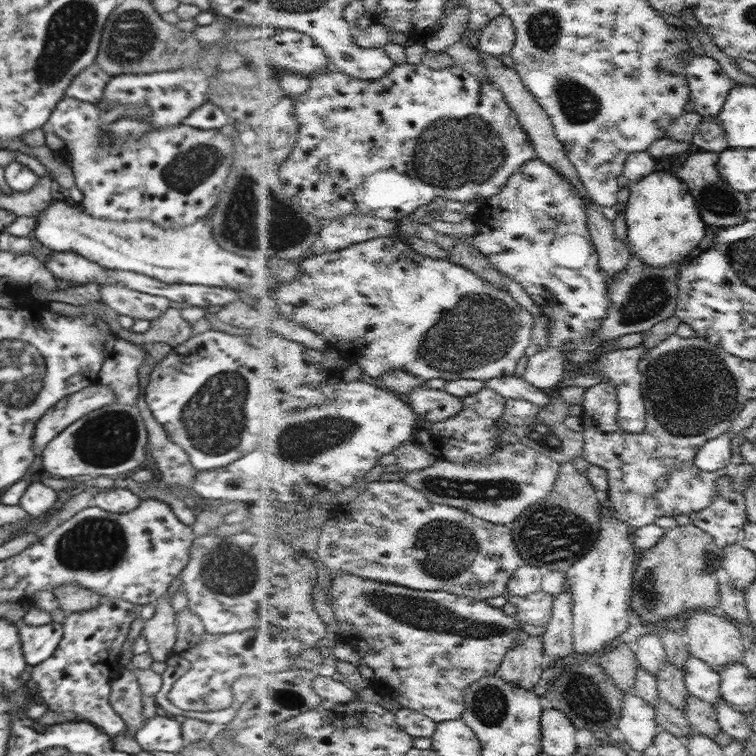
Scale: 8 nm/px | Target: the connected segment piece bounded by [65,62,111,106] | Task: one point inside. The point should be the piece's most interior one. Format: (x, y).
(88, 86)

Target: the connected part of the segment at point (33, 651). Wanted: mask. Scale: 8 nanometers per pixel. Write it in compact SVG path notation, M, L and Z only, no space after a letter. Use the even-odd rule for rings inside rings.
M20 620L14 625L20 633L24 659L32 667L52 657L62 640L63 625L56 622L44 624L44 626L28 626Z

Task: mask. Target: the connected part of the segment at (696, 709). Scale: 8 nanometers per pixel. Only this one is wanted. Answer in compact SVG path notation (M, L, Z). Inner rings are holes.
M690 696L688 700L688 710L683 711L684 718L687 718L688 725L698 734L714 737L720 734L721 728L717 720L715 707L708 702L704 702L698 696Z

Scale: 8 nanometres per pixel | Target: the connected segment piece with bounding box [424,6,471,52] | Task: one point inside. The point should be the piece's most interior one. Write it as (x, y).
(452, 30)

